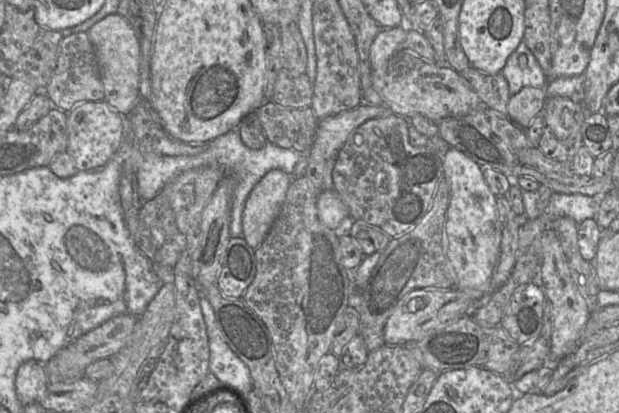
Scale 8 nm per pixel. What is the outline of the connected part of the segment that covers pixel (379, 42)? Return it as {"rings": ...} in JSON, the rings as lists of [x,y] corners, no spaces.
{"rings":[[[401,25],[392,28],[381,28],[370,47],[370,66],[372,71],[382,68],[389,58],[402,49],[407,30]]]}

